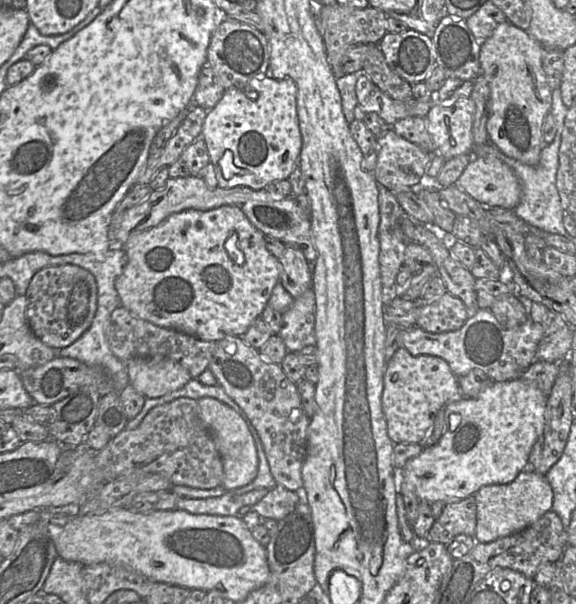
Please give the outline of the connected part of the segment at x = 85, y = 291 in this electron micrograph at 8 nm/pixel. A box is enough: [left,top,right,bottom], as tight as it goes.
[26,264,98,350]

